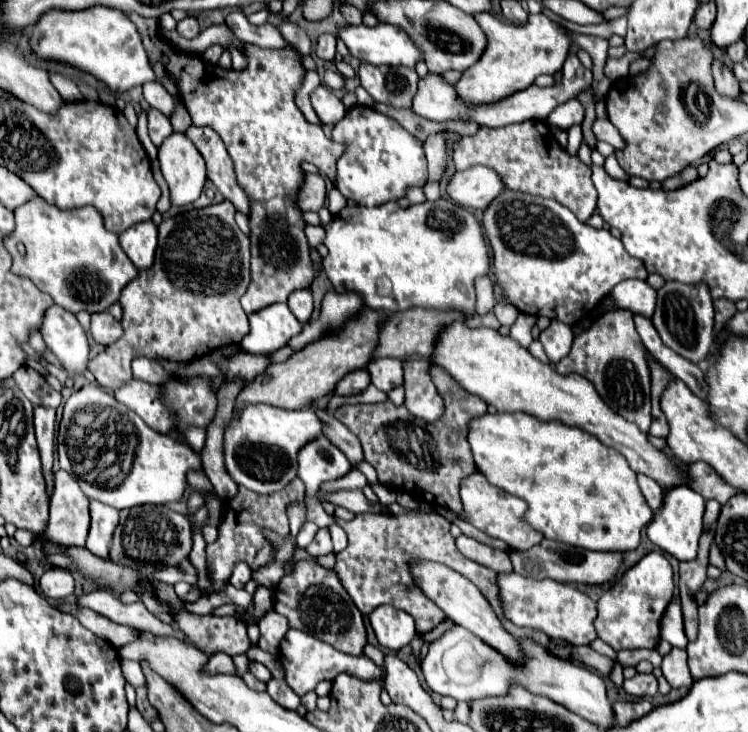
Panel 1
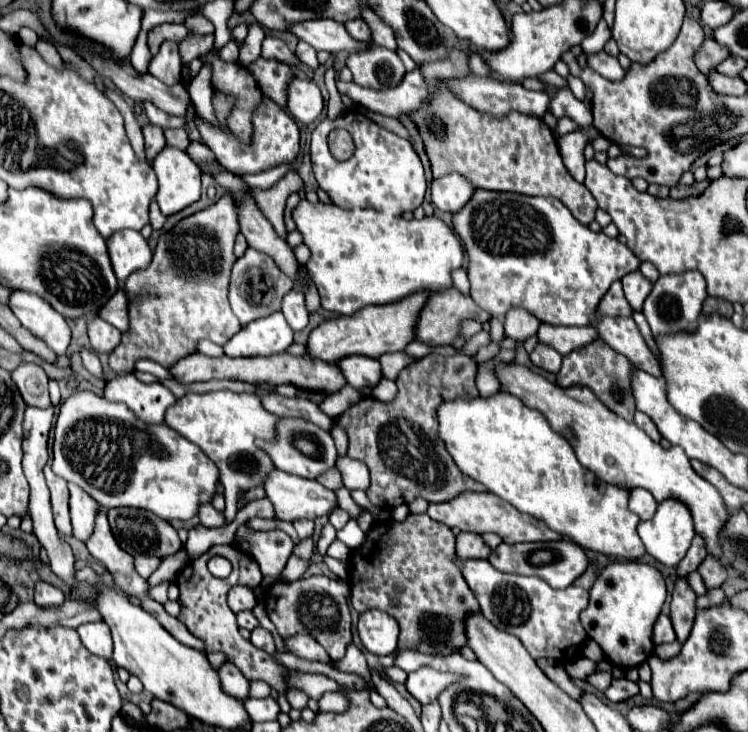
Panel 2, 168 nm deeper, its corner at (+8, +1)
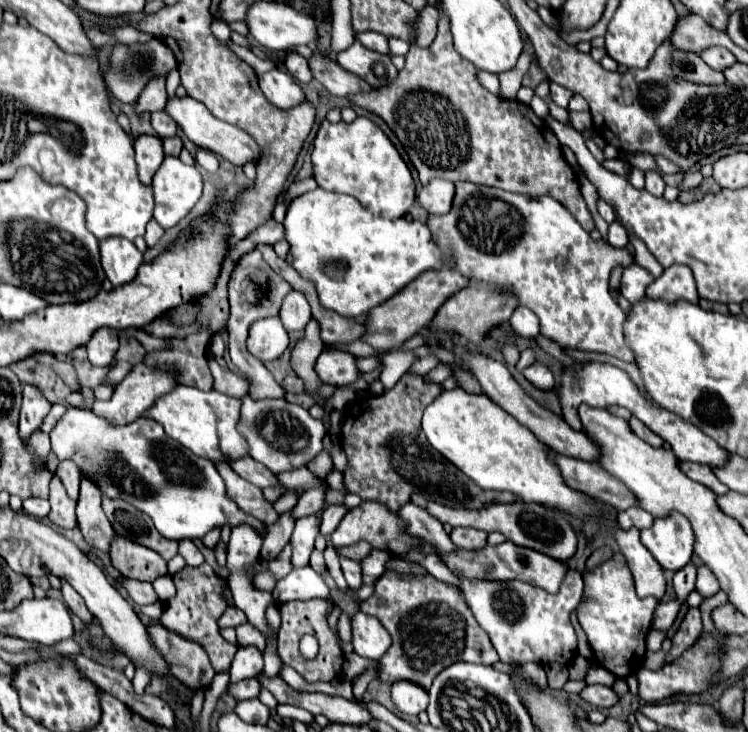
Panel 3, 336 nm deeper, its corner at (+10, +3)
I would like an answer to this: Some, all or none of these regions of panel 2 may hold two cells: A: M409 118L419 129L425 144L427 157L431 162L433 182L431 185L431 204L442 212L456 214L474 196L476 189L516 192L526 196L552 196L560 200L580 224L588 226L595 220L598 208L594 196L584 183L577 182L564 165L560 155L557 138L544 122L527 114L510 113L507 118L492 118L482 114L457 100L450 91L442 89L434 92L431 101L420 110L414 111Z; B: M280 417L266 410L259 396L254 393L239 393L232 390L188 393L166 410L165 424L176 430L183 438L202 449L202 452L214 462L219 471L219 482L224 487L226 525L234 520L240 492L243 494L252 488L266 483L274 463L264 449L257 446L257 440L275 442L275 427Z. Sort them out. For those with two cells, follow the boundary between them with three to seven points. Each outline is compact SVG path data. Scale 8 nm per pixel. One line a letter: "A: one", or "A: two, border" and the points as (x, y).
A: two, border (434, 179), (453, 171), (461, 173), (477, 188)
B: one

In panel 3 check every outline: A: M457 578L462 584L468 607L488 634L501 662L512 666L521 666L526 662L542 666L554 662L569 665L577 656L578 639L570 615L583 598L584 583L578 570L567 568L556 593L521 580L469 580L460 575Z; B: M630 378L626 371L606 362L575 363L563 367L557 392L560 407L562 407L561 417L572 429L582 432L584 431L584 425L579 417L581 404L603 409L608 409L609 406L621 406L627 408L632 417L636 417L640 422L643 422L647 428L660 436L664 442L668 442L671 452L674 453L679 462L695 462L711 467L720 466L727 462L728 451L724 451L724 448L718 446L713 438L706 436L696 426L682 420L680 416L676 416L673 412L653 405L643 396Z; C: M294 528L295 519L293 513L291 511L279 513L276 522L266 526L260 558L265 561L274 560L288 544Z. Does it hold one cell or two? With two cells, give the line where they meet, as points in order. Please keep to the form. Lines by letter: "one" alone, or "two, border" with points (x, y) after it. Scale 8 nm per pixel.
A: one
B: one
C: one

